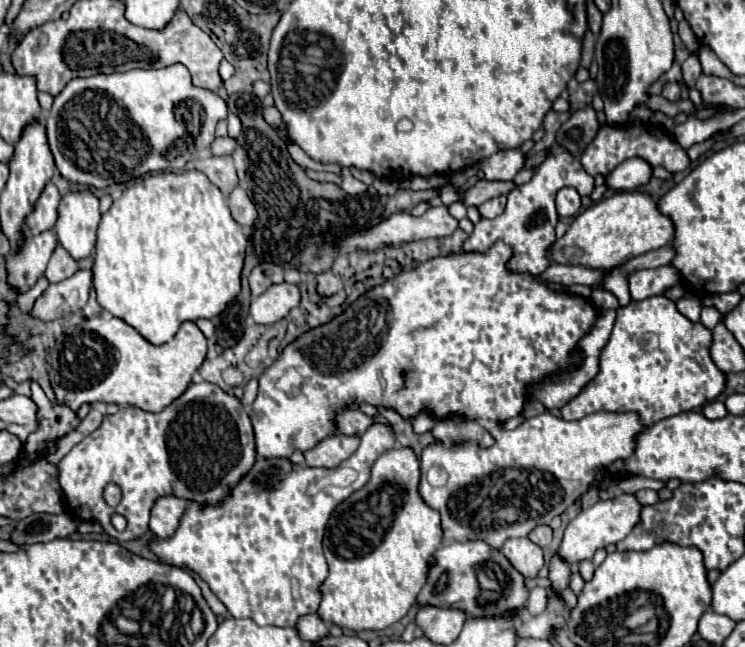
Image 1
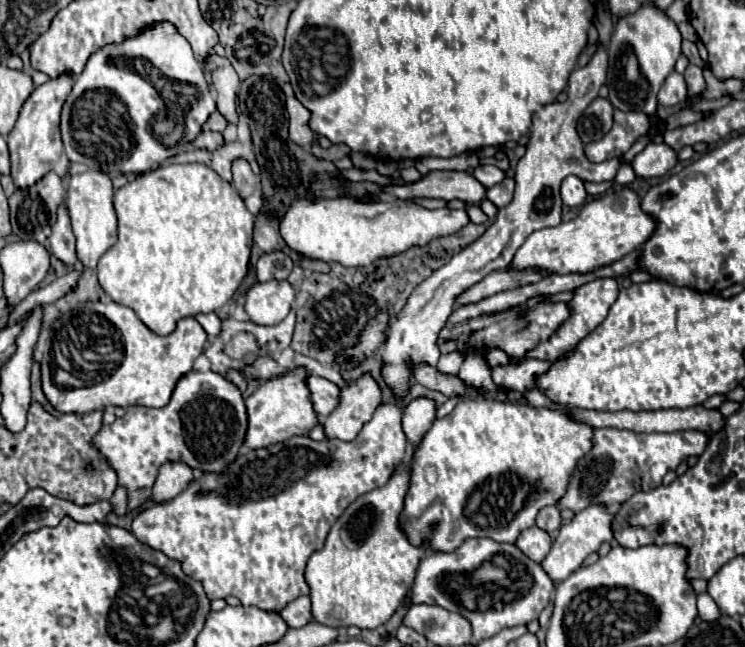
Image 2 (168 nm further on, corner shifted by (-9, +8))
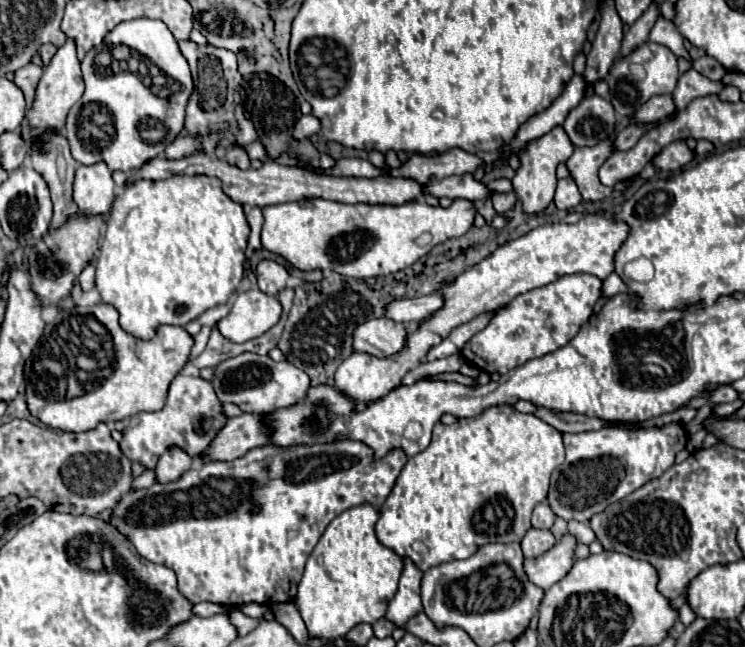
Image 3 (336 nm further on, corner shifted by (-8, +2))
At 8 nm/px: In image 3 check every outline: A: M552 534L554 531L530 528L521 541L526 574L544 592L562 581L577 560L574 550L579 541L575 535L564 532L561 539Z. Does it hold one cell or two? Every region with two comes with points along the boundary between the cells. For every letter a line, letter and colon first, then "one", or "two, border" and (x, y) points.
A: two, border (558, 537), (556, 542), (544, 553), (537, 557), (525, 559)

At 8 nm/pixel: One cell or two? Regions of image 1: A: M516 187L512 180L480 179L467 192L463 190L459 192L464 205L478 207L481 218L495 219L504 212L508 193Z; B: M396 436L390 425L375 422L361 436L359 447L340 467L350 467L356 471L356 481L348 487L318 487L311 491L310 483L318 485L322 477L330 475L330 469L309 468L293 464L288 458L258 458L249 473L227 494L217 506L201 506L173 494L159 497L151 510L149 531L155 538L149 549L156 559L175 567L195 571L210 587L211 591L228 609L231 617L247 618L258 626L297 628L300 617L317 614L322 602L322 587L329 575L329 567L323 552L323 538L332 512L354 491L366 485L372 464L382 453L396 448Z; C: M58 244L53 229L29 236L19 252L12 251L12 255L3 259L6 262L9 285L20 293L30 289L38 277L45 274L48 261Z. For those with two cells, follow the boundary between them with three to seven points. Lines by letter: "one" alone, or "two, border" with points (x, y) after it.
A: two, border (506, 196), (504, 194), (493, 196), (478, 207)
B: two, border (189, 502), (178, 521), (176, 530), (169, 537), (163, 539), (155, 538)
C: one

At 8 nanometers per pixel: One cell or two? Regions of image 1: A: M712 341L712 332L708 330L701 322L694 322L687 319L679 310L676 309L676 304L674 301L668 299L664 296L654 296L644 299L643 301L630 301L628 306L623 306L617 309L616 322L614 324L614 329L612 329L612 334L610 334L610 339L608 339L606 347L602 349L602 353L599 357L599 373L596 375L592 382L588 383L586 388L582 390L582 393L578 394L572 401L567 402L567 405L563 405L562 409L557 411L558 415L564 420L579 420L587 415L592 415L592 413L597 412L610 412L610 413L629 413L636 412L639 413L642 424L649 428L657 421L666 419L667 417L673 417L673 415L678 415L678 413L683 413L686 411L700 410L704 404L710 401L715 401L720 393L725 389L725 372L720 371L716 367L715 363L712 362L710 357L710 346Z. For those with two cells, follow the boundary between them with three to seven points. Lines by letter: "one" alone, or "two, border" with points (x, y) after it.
A: one

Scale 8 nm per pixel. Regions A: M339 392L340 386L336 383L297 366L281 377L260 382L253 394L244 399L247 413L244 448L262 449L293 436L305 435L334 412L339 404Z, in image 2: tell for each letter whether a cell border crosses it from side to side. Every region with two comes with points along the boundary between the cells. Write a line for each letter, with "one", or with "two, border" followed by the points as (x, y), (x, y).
A: two, border (310, 374), (306, 377), (305, 384), (318, 422)

